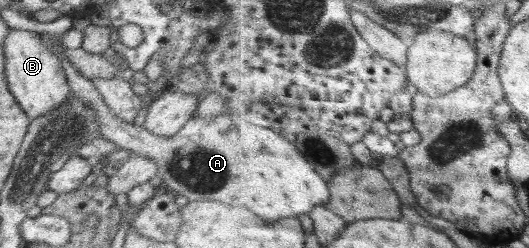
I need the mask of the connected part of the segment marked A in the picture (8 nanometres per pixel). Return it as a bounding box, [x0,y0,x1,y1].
[38,33,333,221]

